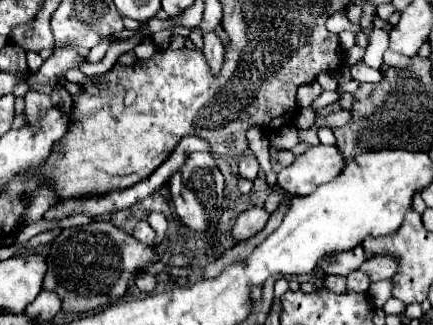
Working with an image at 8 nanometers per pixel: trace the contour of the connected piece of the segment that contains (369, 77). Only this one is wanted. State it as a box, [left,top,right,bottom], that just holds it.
[350,61,383,83]

